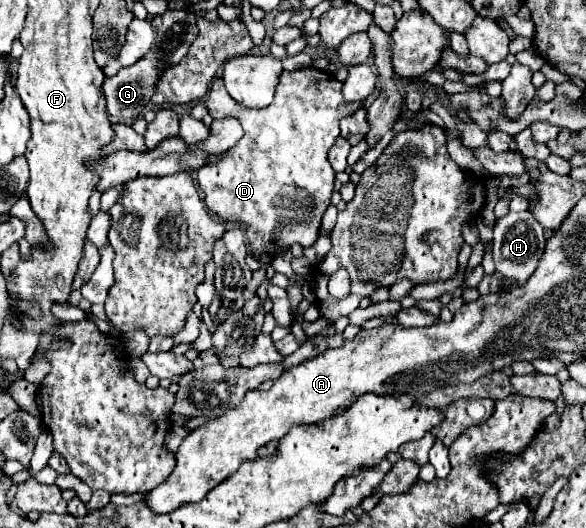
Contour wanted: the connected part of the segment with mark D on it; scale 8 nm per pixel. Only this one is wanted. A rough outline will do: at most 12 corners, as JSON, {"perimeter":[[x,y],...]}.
{"perimeter":[[283,71],[245,135],[197,171],[203,203],[255,257],[317,241],[345,105],[335,77]]}

